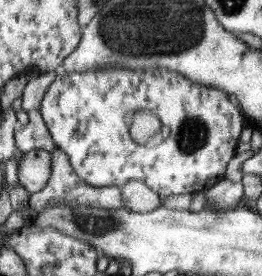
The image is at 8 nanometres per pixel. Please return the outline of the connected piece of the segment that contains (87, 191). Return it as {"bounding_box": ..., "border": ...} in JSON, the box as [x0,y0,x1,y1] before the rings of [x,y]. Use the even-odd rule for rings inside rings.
{"bounding_box":[29,147,123,217],"border":[[[54,147],[51,152],[51,176],[44,189],[30,195],[29,207],[32,210],[33,217],[40,214],[52,206],[52,204],[68,204],[72,208],[102,208],[104,210],[123,208],[122,192],[116,187],[94,187],[88,185],[80,179],[76,171],[72,169],[69,156],[58,147]]]}

